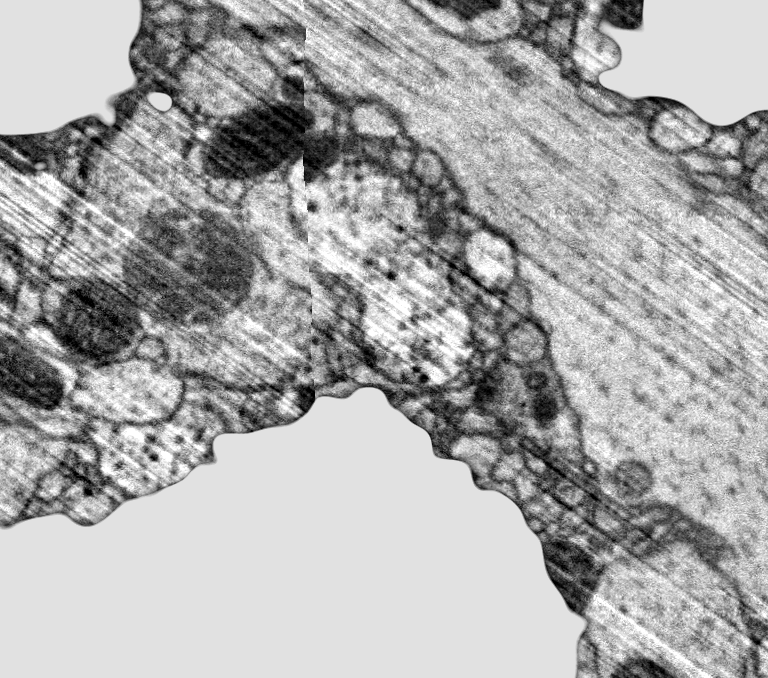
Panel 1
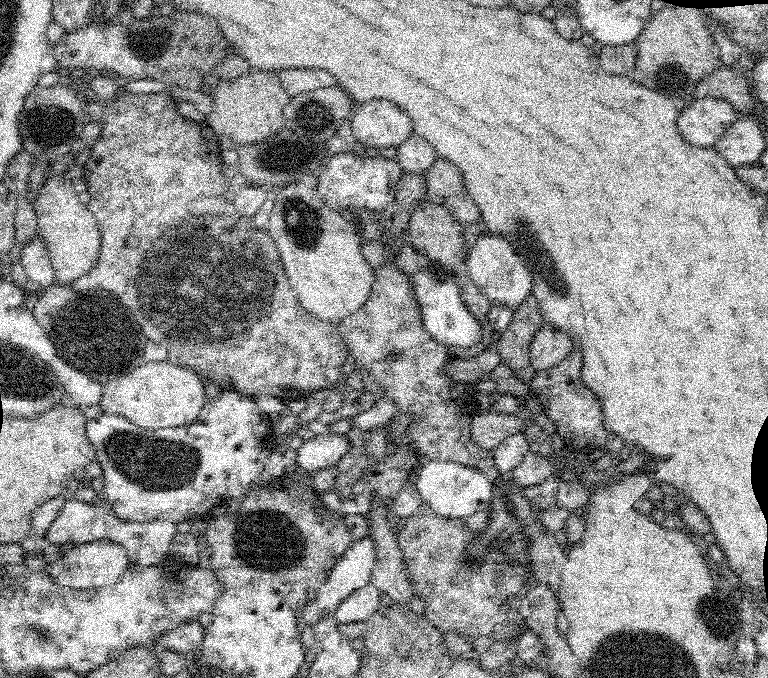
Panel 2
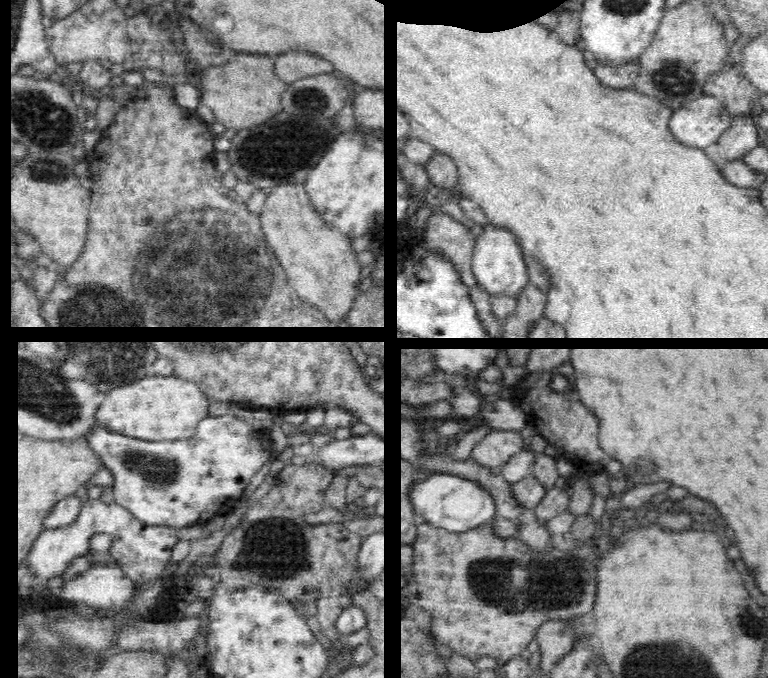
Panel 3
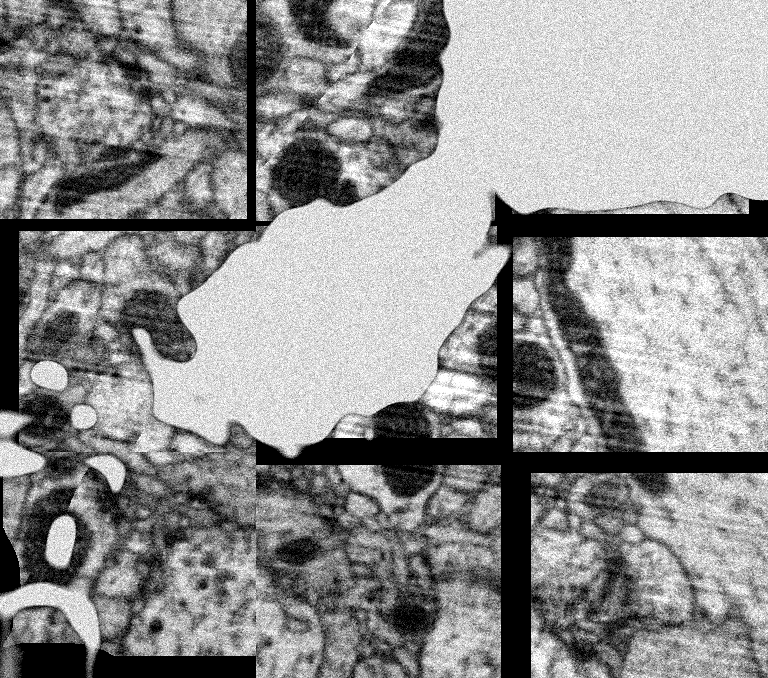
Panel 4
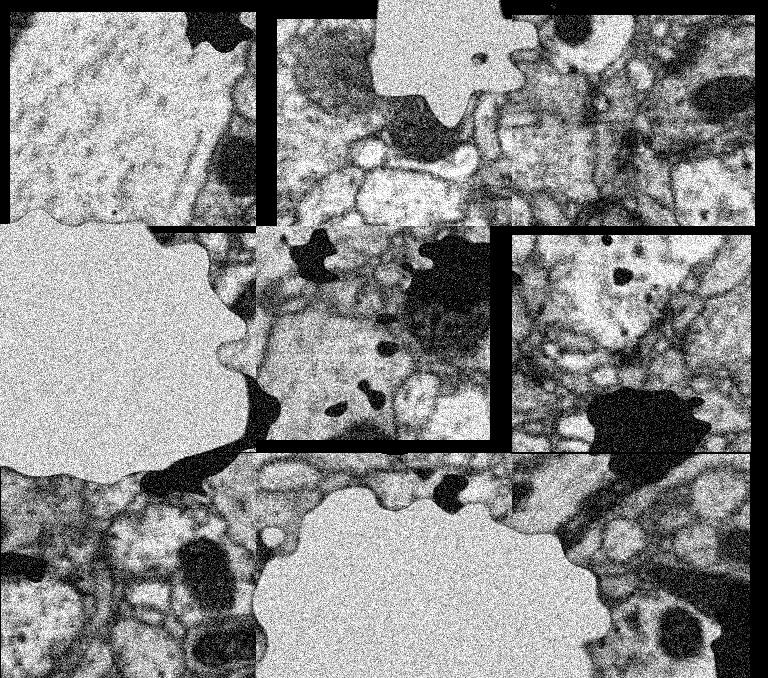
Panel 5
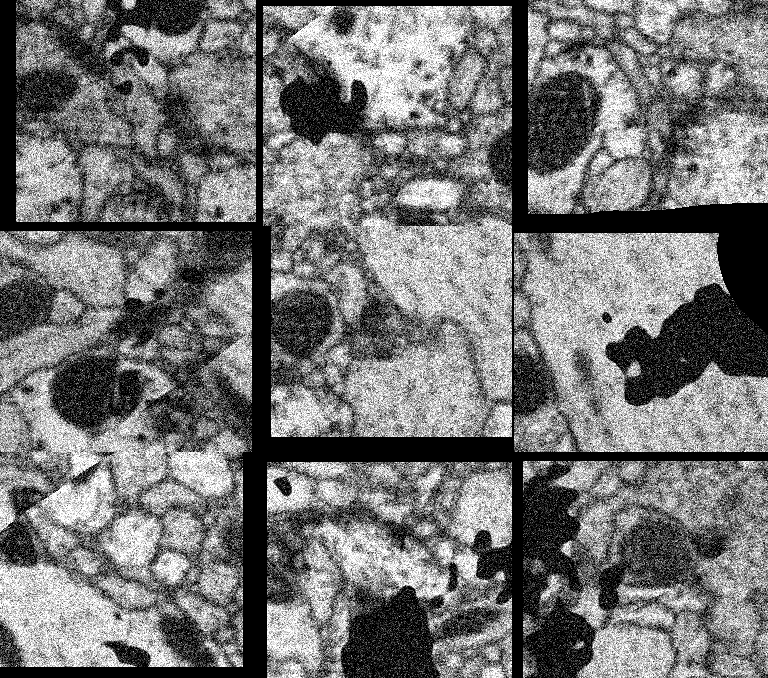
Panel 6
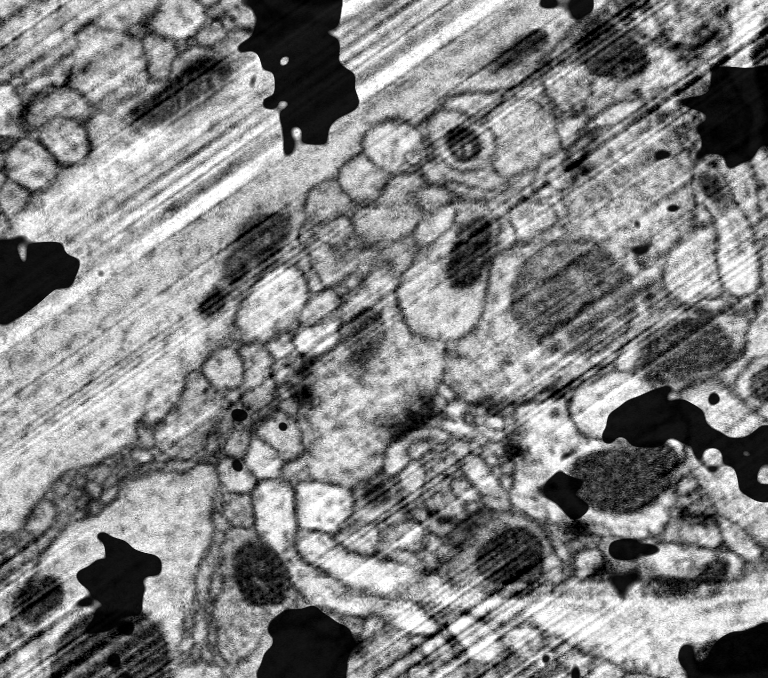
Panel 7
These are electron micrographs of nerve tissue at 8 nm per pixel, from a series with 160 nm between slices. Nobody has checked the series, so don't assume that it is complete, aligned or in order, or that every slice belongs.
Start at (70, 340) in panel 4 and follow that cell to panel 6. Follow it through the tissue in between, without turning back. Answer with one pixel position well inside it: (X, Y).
(745, 518)

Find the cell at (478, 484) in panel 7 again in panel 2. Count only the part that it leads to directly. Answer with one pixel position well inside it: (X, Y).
(321, 452)

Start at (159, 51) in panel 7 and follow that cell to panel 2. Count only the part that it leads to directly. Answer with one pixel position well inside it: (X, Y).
(621, 60)

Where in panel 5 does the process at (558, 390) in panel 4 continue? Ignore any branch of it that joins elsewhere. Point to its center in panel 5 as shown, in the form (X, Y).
(251, 157)

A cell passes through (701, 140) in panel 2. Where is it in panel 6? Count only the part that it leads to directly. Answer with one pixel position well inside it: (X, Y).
(131, 540)

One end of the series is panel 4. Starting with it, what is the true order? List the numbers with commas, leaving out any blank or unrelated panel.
4, 6, 5, 1, 3, 2, 7

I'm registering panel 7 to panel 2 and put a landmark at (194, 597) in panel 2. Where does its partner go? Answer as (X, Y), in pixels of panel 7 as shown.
(585, 607)

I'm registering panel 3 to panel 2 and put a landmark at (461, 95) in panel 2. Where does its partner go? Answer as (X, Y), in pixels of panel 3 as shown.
(462, 104)

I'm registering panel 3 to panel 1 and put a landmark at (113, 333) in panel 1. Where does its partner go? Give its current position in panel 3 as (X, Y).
(132, 351)

